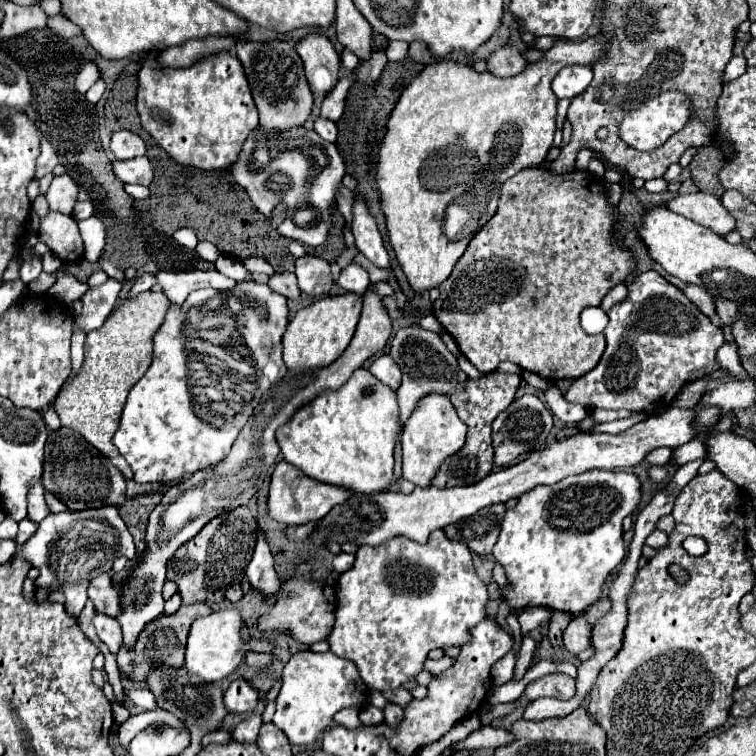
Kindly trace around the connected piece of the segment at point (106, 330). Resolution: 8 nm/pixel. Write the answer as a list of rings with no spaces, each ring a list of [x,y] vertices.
[[[145,291],[139,297],[125,299],[103,327],[89,333],[85,339],[85,361],[73,381],[69,381],[53,401],[53,409],[61,419],[61,425],[79,431],[95,449],[113,461],[121,469],[125,479],[131,479],[131,467],[119,457],[115,445],[111,445],[111,433],[119,427],[119,413],[123,411],[123,401],[132,387],[143,377],[151,365],[153,335],[157,333],[171,301],[163,293]]]

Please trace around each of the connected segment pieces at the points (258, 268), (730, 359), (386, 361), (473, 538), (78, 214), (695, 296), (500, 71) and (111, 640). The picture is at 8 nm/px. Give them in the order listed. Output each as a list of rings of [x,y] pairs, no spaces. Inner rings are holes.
[[[257,257],[245,259],[243,265],[245,265],[245,269],[247,269],[249,273],[267,273],[267,275],[273,275],[273,273],[275,273],[273,267],[271,267],[265,259],[257,259]]]
[[[725,343],[719,351],[717,351],[717,369],[721,369],[721,371],[725,371],[729,377],[735,377],[735,379],[741,379],[741,381],[745,381],[747,377],[751,377],[745,369],[743,369],[743,365],[741,365],[741,361],[739,361],[739,355],[737,355],[737,347],[735,347],[735,343]]]
[[[381,355],[369,369],[379,381],[383,381],[389,389],[397,391],[401,385],[401,369],[399,365],[395,365],[395,361],[391,359],[391,355]]]
[[[491,505],[471,515],[469,519],[457,521],[445,527],[445,535],[453,541],[463,541],[473,553],[481,557],[489,557],[493,545],[497,543],[501,519],[505,515],[505,505]]]
[[[91,200],[78,201],[73,209],[72,217],[77,220],[87,219],[95,214],[95,205]]]
[[[687,285],[683,289],[683,293],[685,293],[685,297],[689,301],[693,301],[701,309],[703,315],[707,315],[715,323],[715,303],[713,303],[713,297],[707,293],[707,289],[695,287],[695,285]]]
[[[511,45],[497,49],[485,61],[487,61],[487,71],[497,77],[513,77],[513,75],[521,73],[527,65],[527,61],[521,57],[519,49],[511,47]]]
[[[97,613],[95,619],[93,619],[93,625],[97,629],[97,635],[99,639],[109,647],[109,651],[113,655],[119,653],[121,645],[123,645],[123,637],[121,637],[121,625],[117,619],[111,619],[103,613]]]

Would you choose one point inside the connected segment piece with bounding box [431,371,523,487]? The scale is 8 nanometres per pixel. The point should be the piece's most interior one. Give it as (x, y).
(479, 401)

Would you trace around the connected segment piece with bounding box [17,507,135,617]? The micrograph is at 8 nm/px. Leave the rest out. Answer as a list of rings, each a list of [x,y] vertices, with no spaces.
[[[101,507],[73,513],[49,513],[39,523],[37,533],[23,547],[17,547],[17,555],[25,557],[41,571],[39,579],[35,581],[37,587],[61,589],[65,593],[65,609],[77,617],[87,601],[89,581],[103,571],[111,571],[117,557],[123,555],[133,559],[135,545],[117,507]]]

